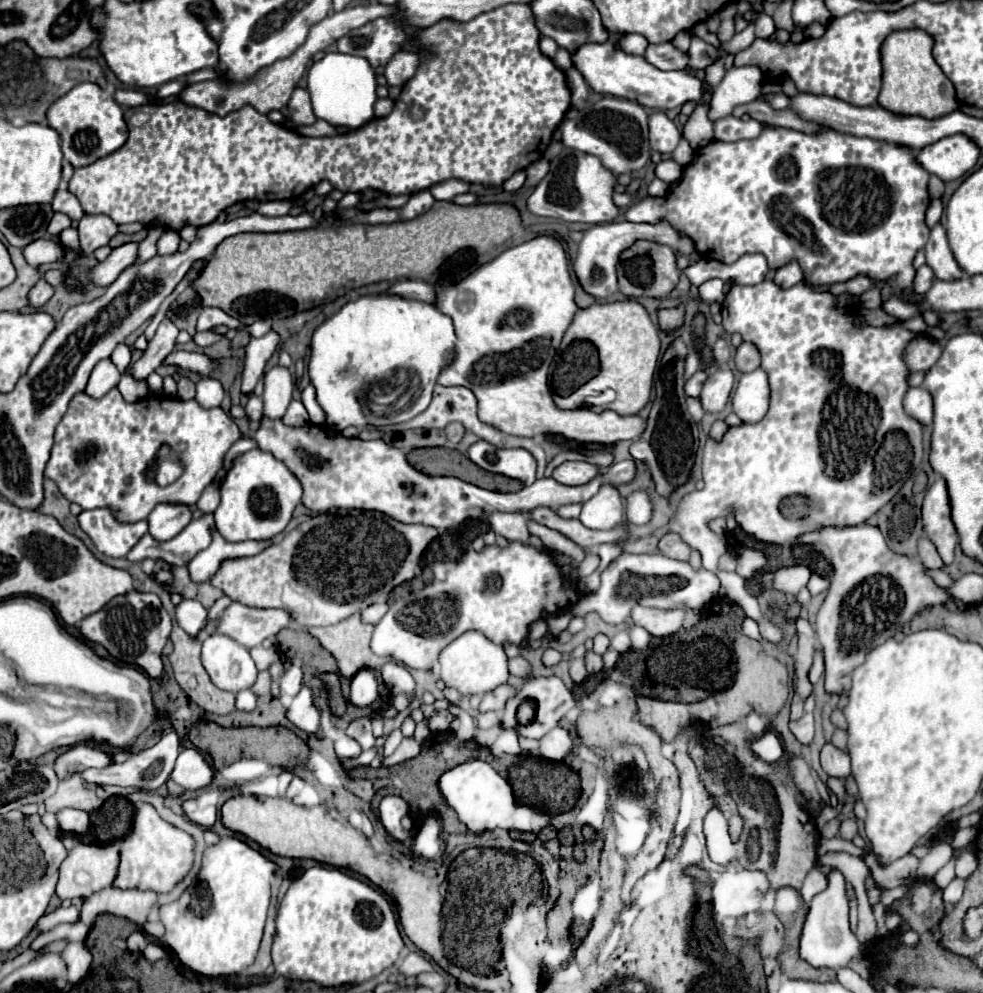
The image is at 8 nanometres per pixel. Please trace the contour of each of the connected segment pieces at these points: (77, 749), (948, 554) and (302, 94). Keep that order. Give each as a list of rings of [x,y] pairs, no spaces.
[[[77,744],[71,750],[67,750],[65,754],[61,754],[55,760],[53,768],[55,768],[59,780],[67,780],[73,774],[83,772],[87,768],[105,768],[109,764],[111,764],[109,754],[105,754],[93,746],[87,746],[87,744]]]
[[[941,476],[929,486],[923,500],[923,530],[925,536],[935,544],[939,556],[945,565],[949,566],[955,558],[957,532],[949,514],[949,498],[947,486]]]
[[[295,88],[295,92],[293,92],[287,108],[291,112],[293,122],[299,124],[299,126],[311,126],[317,120],[315,114],[313,114],[313,108],[311,108],[309,92],[305,88]]]

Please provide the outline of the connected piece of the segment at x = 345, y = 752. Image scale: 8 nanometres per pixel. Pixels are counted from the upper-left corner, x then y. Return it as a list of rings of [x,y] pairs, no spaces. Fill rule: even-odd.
[[[343,736],[335,742],[335,752],[339,758],[349,758],[349,756],[359,756],[361,754],[361,746],[351,738],[351,736]]]

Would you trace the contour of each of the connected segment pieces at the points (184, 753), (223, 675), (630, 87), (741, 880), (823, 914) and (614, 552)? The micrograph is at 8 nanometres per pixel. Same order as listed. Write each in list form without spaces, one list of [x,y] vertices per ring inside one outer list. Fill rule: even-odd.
[[[197,748],[181,750],[175,770],[171,772],[171,780],[185,790],[199,790],[209,786],[213,780],[213,766],[209,756]]]
[[[219,632],[203,638],[203,666],[211,682],[229,692],[251,688],[257,678],[257,666],[249,650]]]
[[[607,40],[607,44],[581,44],[575,52],[571,52],[573,66],[581,72],[587,84],[599,94],[611,94],[617,98],[635,100],[647,108],[679,108],[685,100],[699,102],[703,96],[703,82],[687,72],[661,72],[643,56],[627,54],[615,40]]]
[[[729,868],[713,878],[713,912],[715,920],[737,918],[747,912],[757,912],[765,900],[773,892],[771,882],[767,880],[765,872],[747,870],[747,868]]]
[[[831,868],[827,874],[827,888],[813,896],[809,912],[799,938],[799,956],[813,968],[843,968],[859,954],[859,940],[849,928],[849,904],[845,898],[845,876],[841,870]]]
[[[599,544],[595,548],[595,554],[599,556],[601,564],[599,564],[599,570],[603,570],[613,558],[617,558],[621,554],[621,548],[619,546],[613,546],[613,544]]]

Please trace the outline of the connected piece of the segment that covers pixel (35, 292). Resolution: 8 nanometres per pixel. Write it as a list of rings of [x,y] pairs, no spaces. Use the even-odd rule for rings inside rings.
[[[43,278],[31,288],[31,292],[29,292],[29,304],[31,306],[43,306],[51,296],[53,296],[53,286],[51,284],[47,284]]]

